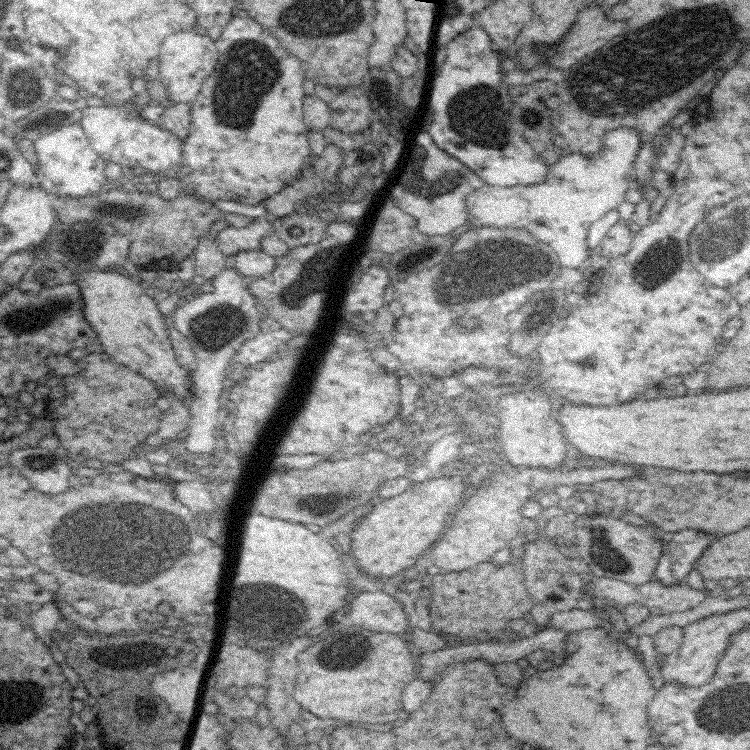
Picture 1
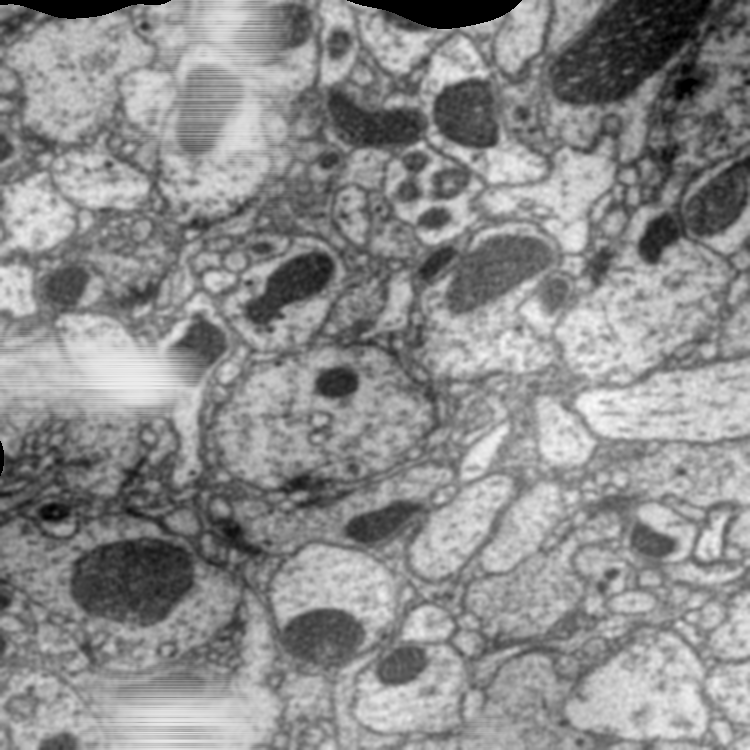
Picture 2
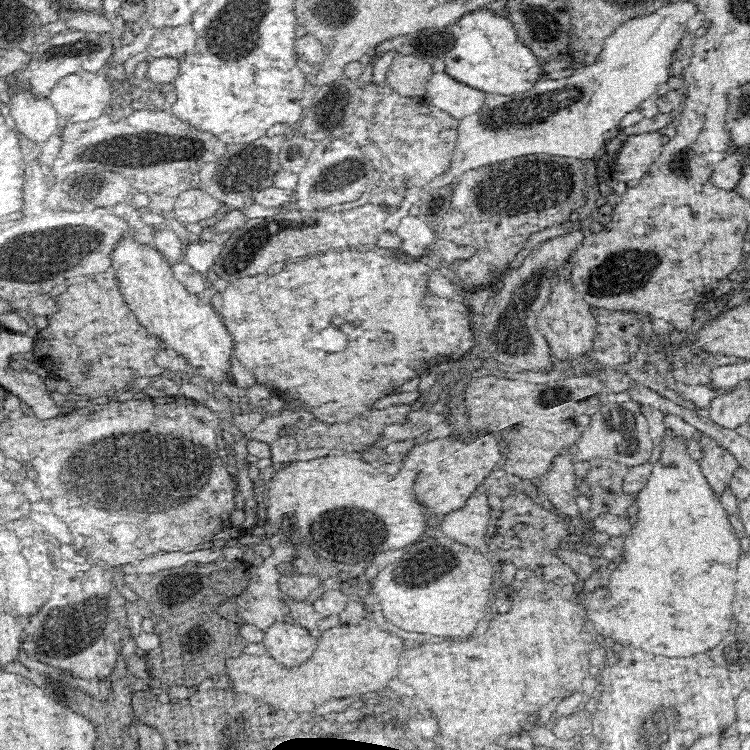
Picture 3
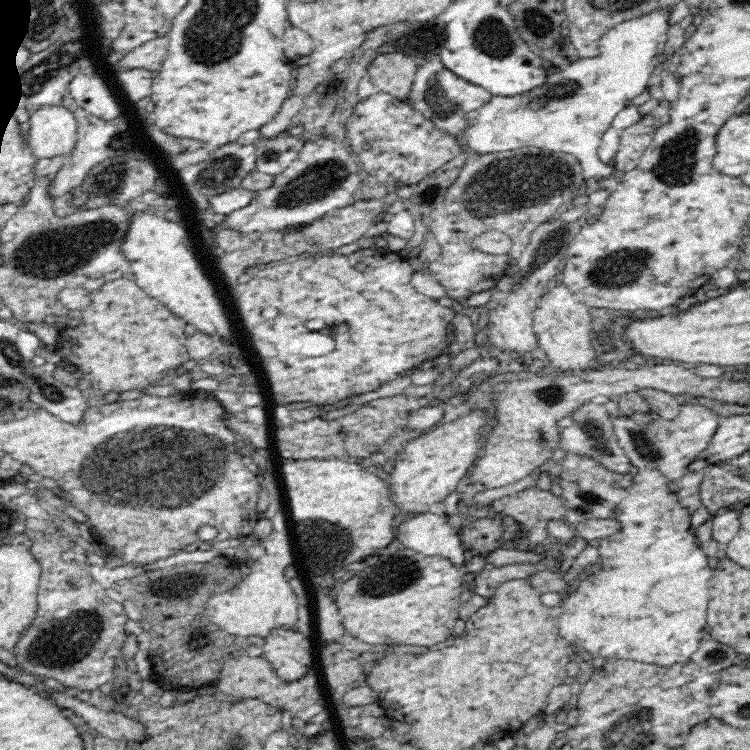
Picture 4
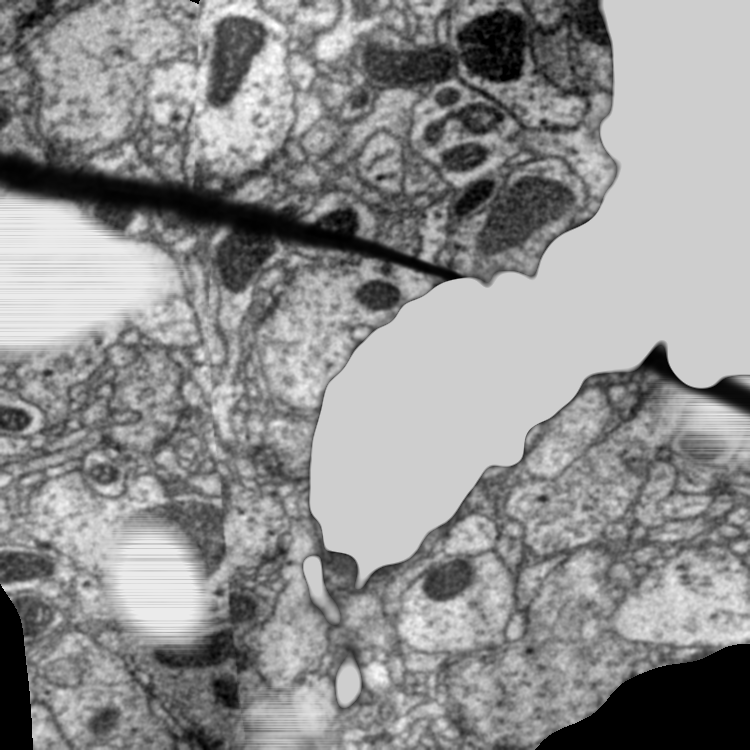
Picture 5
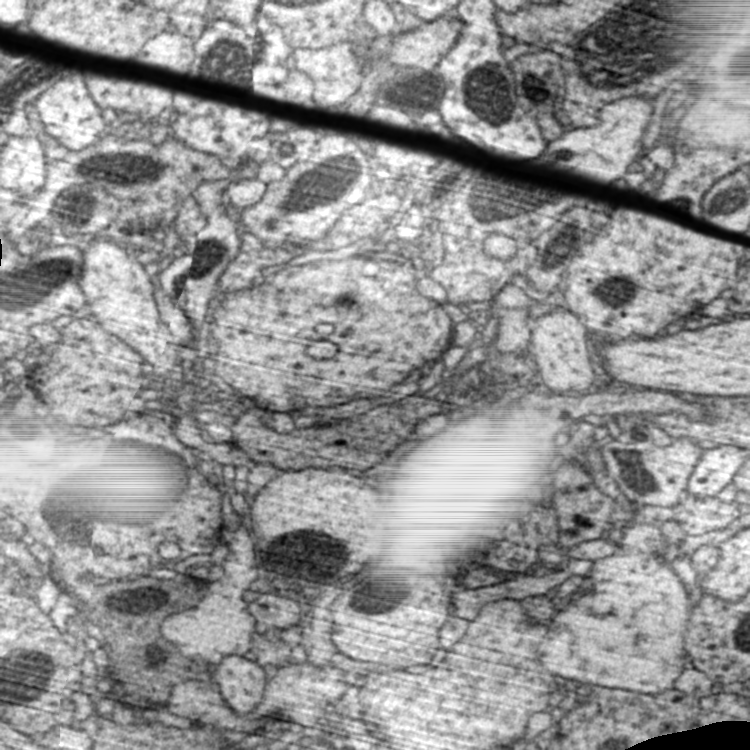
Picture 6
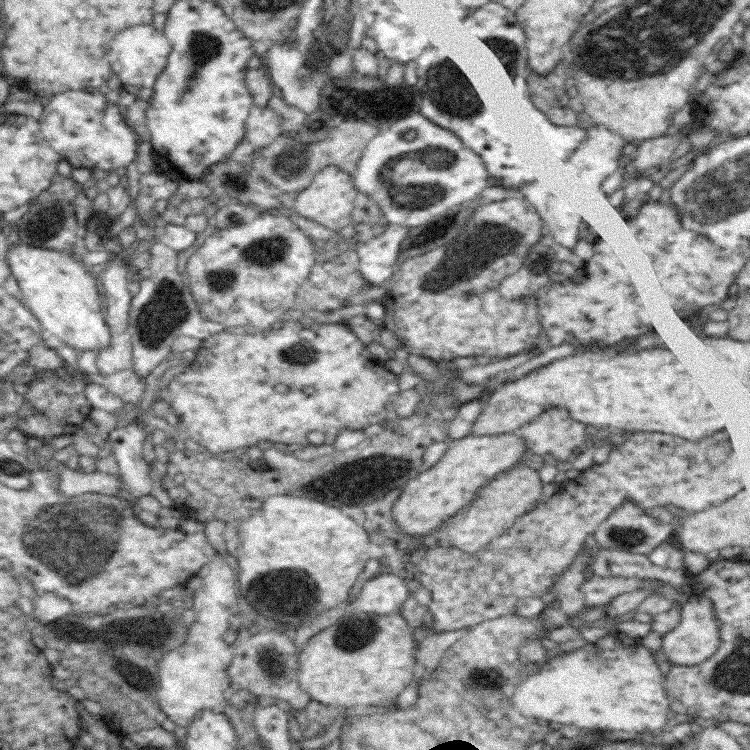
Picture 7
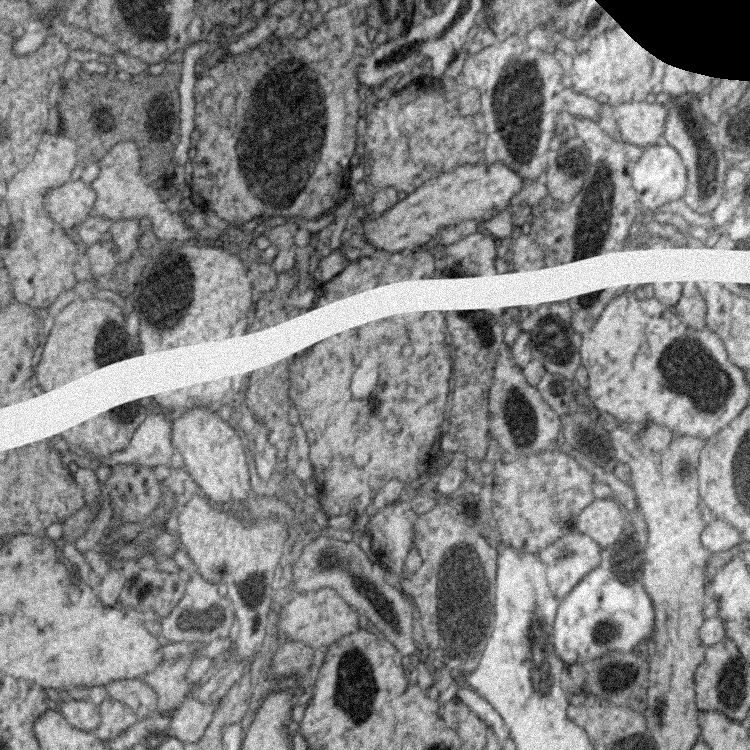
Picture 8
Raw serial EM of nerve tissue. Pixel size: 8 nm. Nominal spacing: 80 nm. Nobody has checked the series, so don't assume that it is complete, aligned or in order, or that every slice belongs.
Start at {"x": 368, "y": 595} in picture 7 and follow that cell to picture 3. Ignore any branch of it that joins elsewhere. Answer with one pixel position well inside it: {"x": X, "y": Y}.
{"x": 469, "y": 527}

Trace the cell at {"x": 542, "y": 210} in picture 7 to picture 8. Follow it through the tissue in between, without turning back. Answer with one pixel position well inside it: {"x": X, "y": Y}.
{"x": 519, "y": 675}

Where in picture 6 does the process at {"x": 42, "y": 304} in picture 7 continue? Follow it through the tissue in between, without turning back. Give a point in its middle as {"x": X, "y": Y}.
{"x": 122, "y": 298}

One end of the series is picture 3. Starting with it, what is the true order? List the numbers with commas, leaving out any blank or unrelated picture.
3, 8, 4, 6, 1, 2, 5, 7

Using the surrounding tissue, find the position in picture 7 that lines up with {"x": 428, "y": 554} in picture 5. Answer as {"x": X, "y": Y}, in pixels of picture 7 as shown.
{"x": 341, "y": 602}

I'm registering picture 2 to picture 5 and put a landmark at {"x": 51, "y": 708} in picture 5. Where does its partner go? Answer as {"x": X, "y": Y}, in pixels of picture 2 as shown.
{"x": 4, "y": 744}

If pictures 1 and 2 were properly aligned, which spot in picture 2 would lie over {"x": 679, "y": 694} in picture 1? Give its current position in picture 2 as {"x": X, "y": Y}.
{"x": 735, "y": 660}

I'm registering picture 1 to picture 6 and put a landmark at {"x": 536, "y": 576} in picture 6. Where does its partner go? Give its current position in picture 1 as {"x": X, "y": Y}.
{"x": 503, "y": 640}

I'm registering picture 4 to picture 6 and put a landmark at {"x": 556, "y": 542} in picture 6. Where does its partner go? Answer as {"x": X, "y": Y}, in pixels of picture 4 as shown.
{"x": 568, "y": 523}

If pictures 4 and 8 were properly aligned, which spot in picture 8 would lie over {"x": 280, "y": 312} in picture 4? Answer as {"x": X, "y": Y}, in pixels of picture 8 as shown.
{"x": 403, "y": 357}

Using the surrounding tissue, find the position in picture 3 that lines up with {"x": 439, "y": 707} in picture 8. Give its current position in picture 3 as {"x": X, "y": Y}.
{"x": 625, "y": 187}

